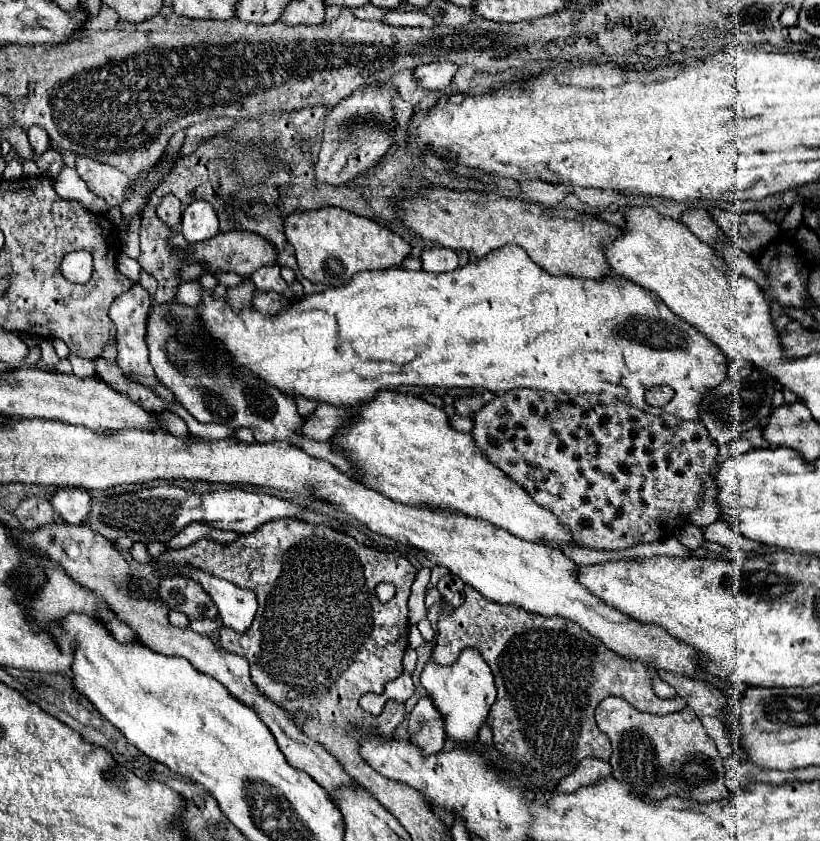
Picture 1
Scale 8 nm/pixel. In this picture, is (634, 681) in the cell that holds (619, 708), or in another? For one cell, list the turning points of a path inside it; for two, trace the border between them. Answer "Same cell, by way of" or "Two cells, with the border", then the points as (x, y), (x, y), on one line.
Two cells, with the border (611, 747), (609, 738), (598, 728), (595, 719), (596, 708), (604, 698), (611, 695), (621, 696), (621, 698), (630, 702), (640, 712), (661, 715)

